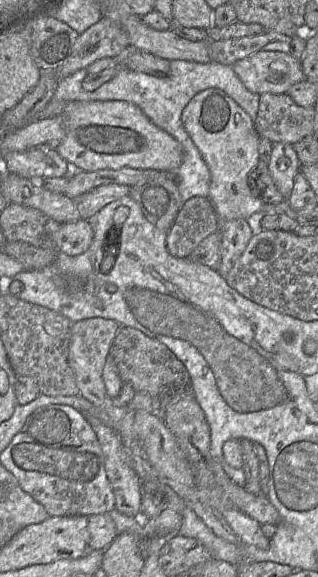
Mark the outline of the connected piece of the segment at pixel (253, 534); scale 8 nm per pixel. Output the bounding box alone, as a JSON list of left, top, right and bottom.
[221,509,268,548]

